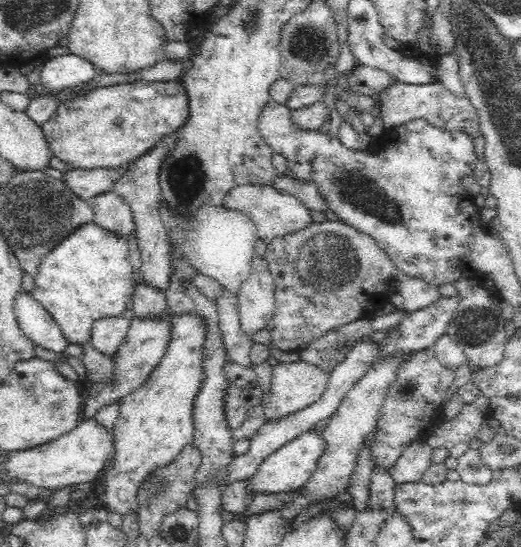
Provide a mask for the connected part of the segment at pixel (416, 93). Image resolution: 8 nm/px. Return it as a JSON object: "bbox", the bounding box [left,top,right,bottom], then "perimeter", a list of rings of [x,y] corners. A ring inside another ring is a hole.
{"bbox":[376,80,481,138],"perimeter":[[[438,80],[428,84],[397,82],[382,90],[376,97],[380,103],[381,119],[384,123],[382,129],[400,128],[406,122],[424,119],[431,126],[436,126],[442,130],[460,130],[472,138],[481,136],[480,122],[472,103],[466,96],[460,97],[448,91]]]}

